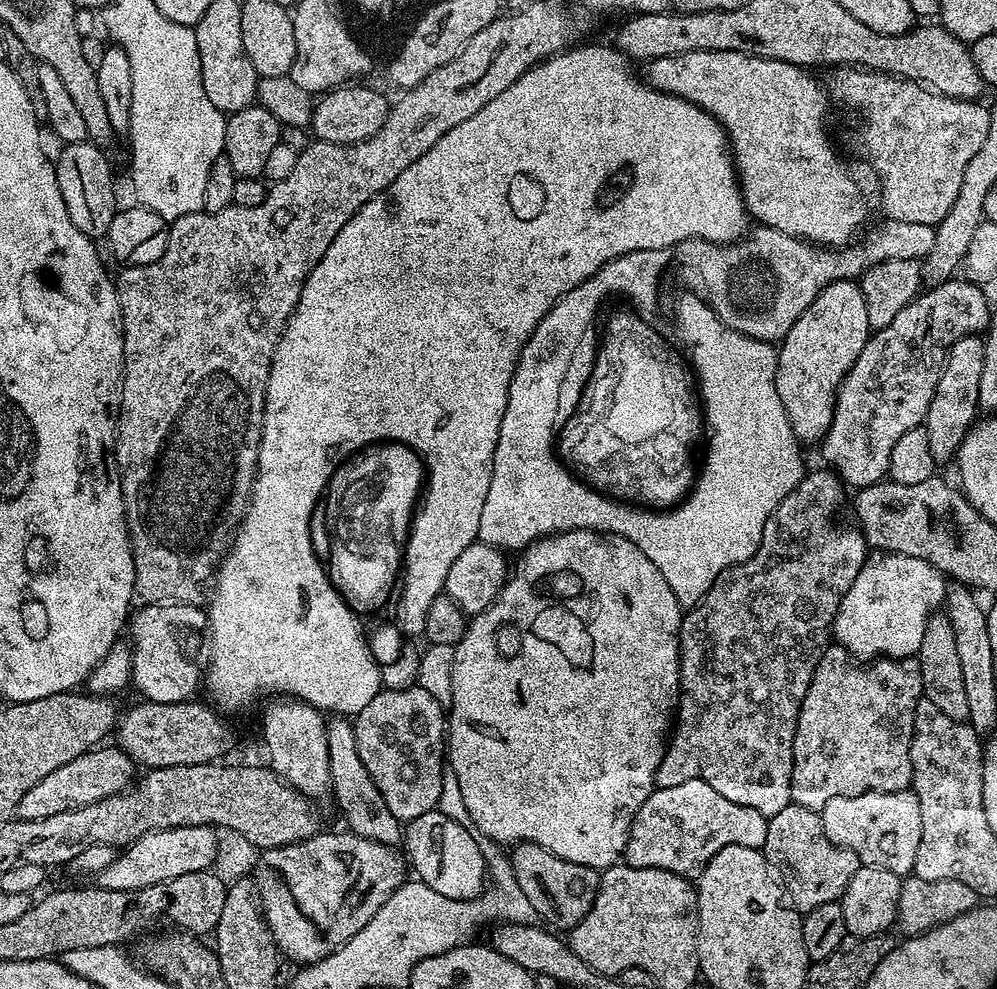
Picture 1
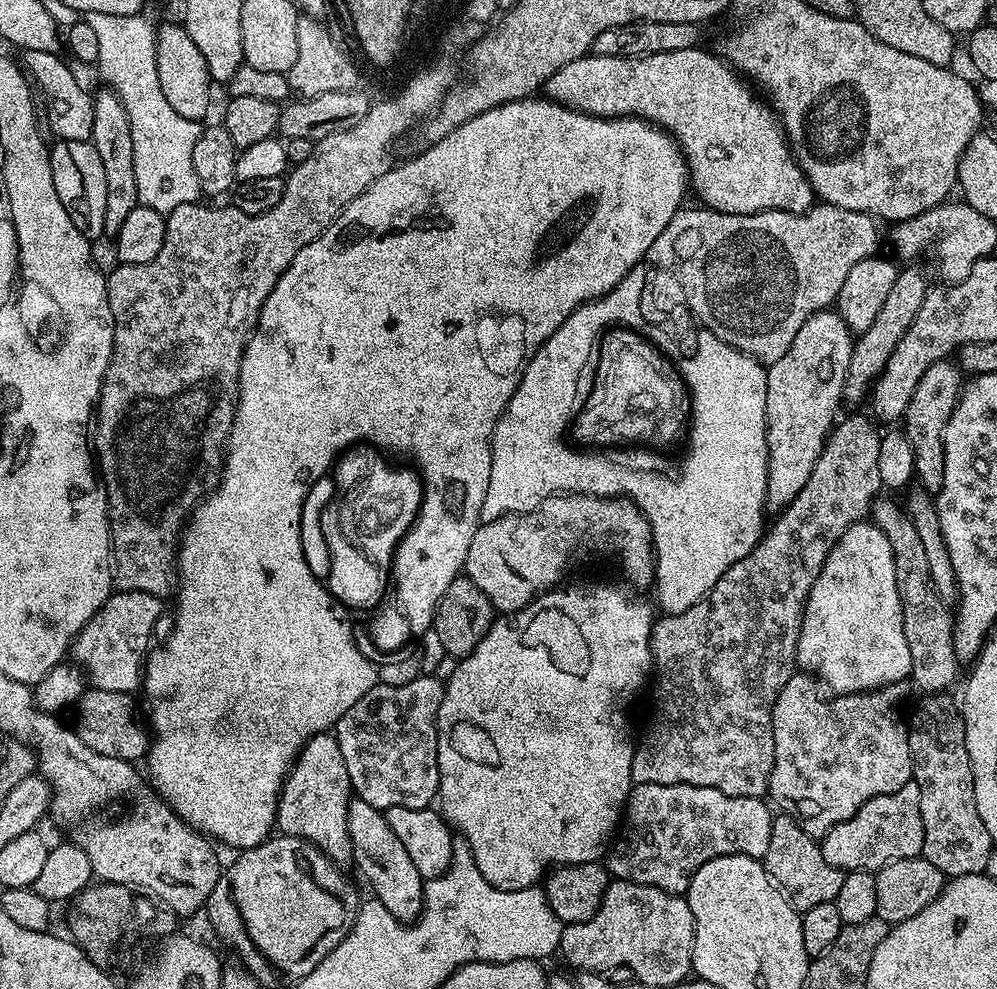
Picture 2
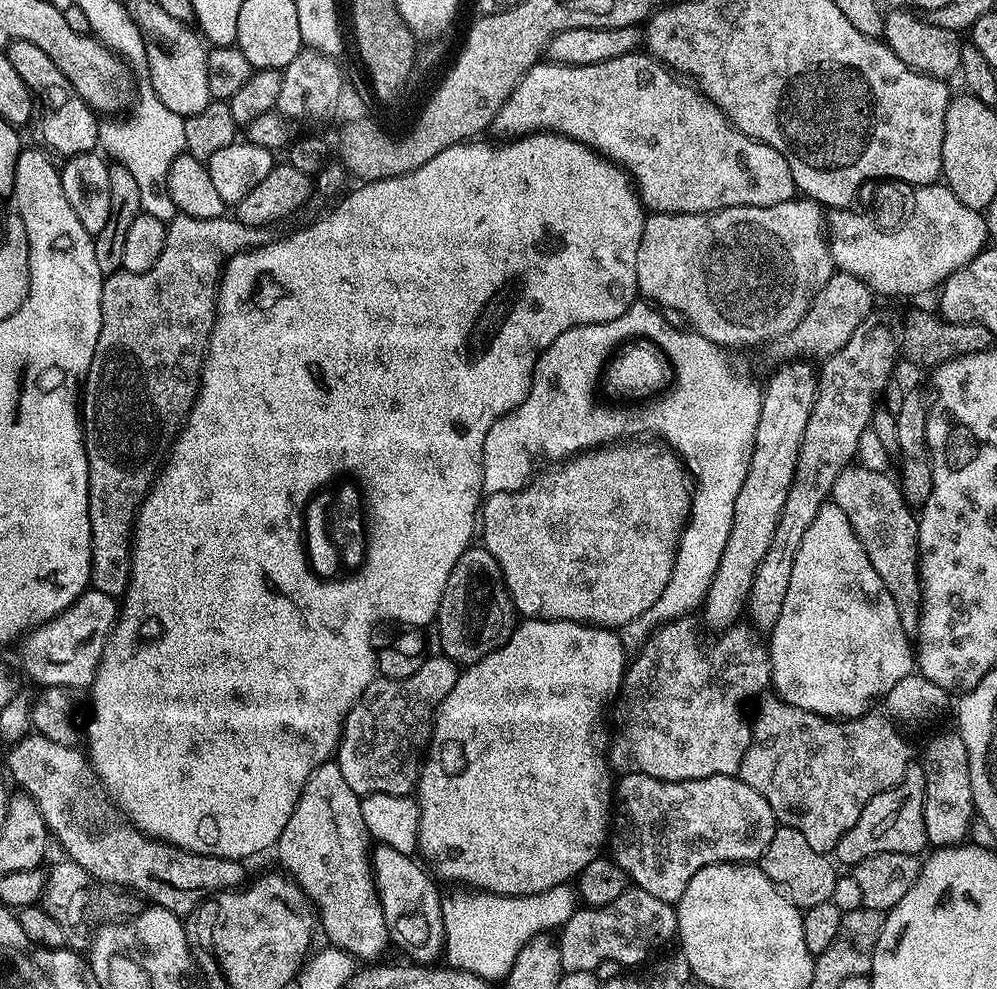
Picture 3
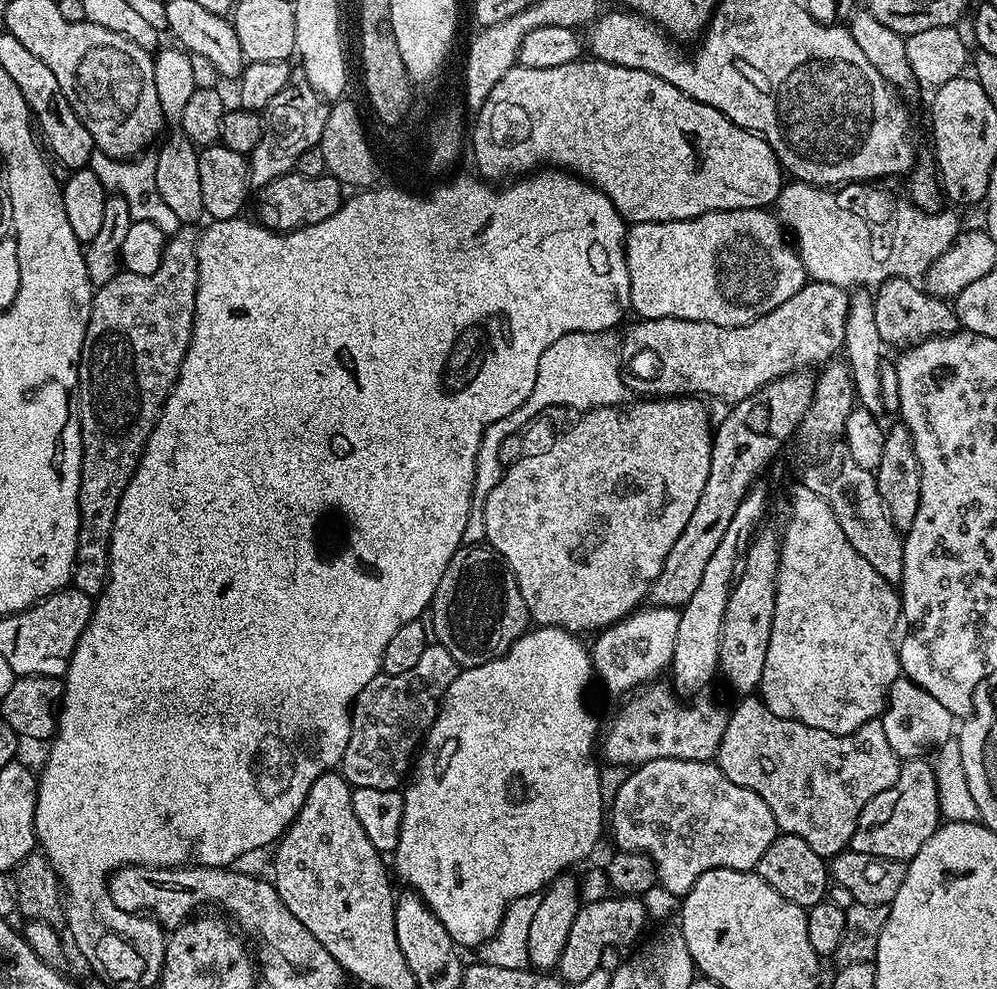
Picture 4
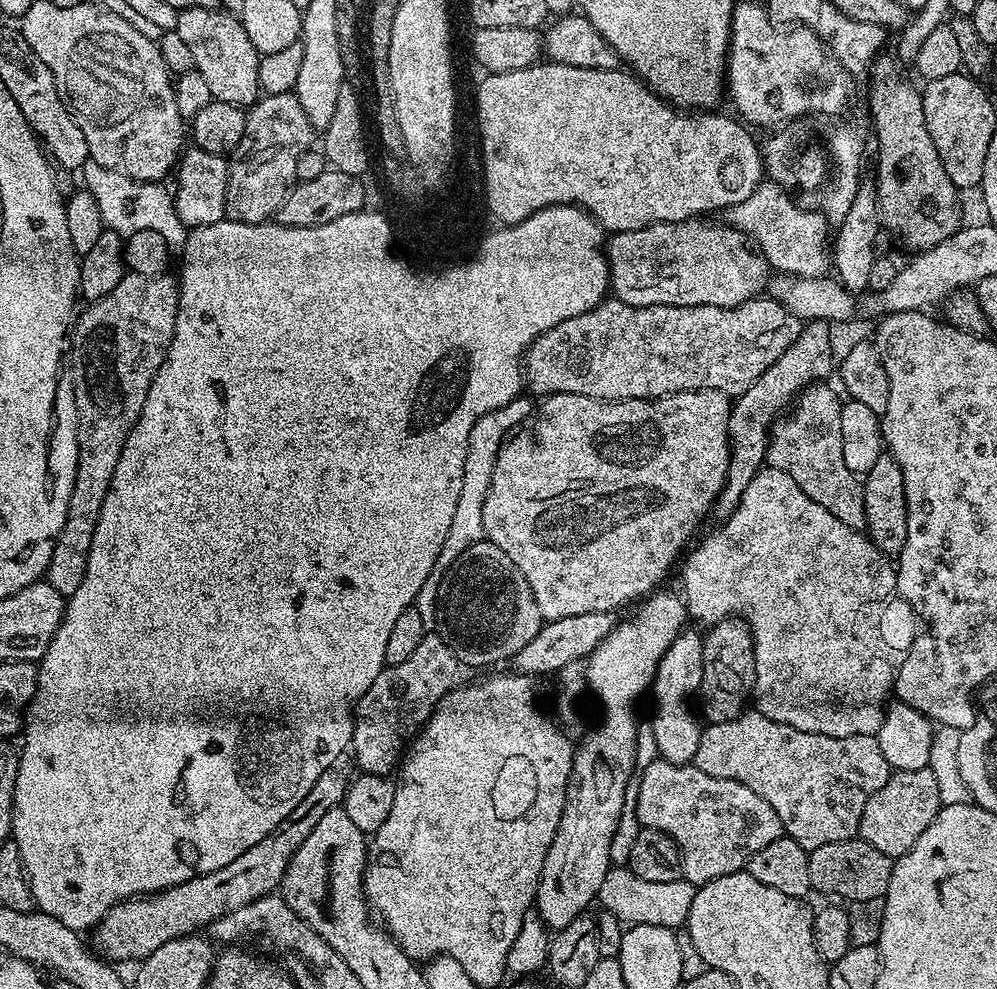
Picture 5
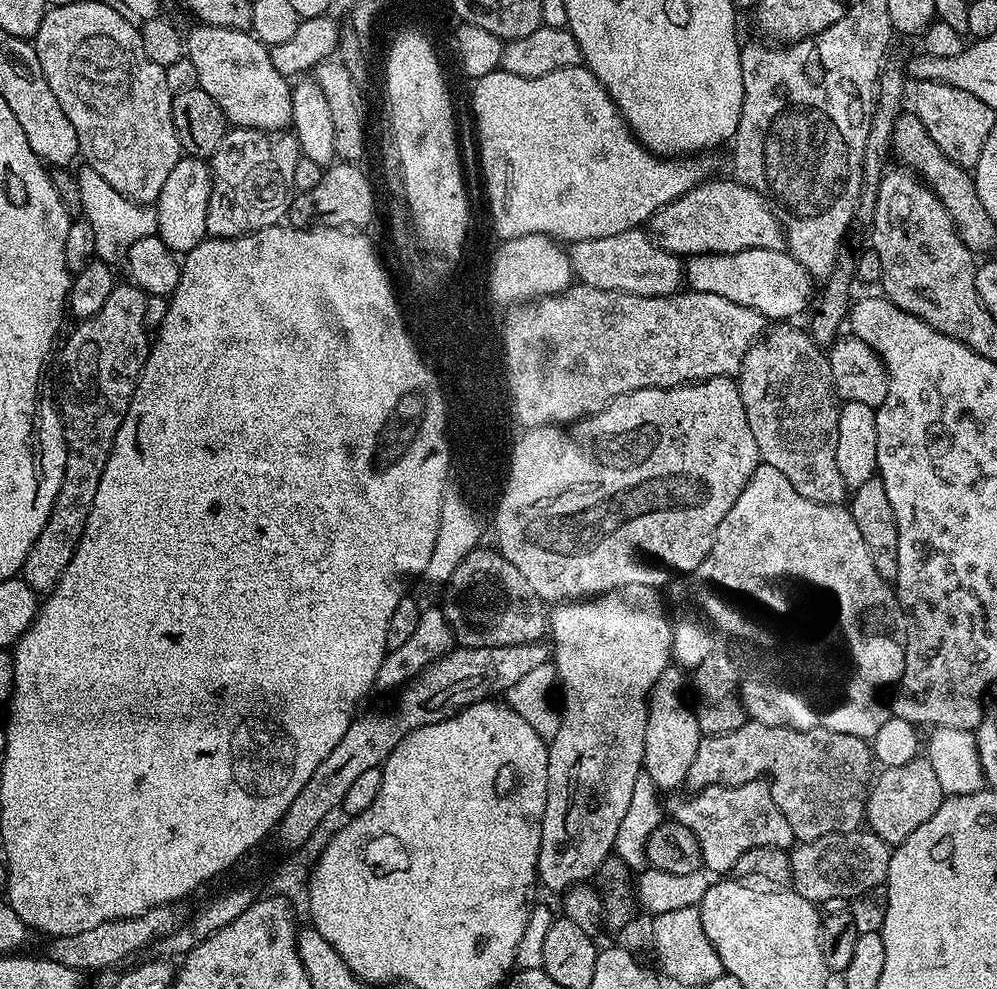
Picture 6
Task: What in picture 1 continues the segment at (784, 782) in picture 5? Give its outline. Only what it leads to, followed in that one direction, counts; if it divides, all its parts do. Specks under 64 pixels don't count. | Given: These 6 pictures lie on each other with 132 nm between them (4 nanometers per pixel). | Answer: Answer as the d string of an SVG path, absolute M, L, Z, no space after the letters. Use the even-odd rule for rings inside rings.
M829 643L798 710L792 759L792 798L795 803L807 808L822 809L826 802L830 802L830 798L839 796L857 796L863 792L897 792L912 783L910 742L914 734L914 710L917 700L924 694L919 659L853 660L852 653L847 652L841 644Z

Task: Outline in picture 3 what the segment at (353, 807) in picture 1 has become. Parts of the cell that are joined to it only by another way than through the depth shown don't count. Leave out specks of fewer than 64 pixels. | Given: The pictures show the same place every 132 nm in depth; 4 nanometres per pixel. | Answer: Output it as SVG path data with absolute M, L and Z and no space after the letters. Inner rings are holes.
M377 843L371 849L372 877L376 893L380 896L382 914L386 918L388 939L397 944L412 962L432 962L444 950L444 919L440 905L441 893L436 893L436 884L419 868L413 857L398 854L390 846Z

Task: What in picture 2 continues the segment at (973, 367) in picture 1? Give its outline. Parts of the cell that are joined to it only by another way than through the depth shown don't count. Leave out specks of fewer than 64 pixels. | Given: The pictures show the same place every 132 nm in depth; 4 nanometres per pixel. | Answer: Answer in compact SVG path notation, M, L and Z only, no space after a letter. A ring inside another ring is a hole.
M951 359L934 362L934 366L922 374L922 379L914 390L914 398L910 398L910 406L906 406L902 417L902 430L910 438L910 446L914 446L915 479L933 494L942 490L942 482L946 478L944 431L960 401L965 383L959 363Z

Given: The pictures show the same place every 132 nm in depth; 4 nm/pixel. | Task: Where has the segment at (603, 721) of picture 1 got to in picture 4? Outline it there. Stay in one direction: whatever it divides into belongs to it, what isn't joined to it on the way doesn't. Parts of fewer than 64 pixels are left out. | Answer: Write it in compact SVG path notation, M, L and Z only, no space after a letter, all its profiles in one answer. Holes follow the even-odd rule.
M536 626L531 630L524 632L521 636L514 641L513 644L508 647L508 652L502 654L498 658L494 658L490 662L486 662L482 666L474 666L473 668L466 668L457 671L454 682L450 682L450 690L446 690L444 699L440 701L440 710L436 713L436 720L433 722L432 727L429 728L427 736L422 741L422 747L419 749L418 755L414 760L414 771L411 773L410 779L407 781L406 787L403 789L404 793L404 805L402 806L402 826L400 827L400 833L398 834L398 846L394 853L394 859L396 859L396 872L402 879L408 883L407 887L416 895L421 896L428 904L428 909L435 914L438 918L438 922L442 922L442 926L446 926L446 930L450 934L452 943L464 948L476 948L479 949L492 939L496 932L500 928L500 924L504 921L504 915L506 910L515 902L518 898L523 896L534 896L543 893L544 889L561 875L571 864L576 864L579 860L584 860L592 851L596 848L596 843L600 840L600 835L605 835L606 832L606 796L604 800L604 792L600 789L600 772L596 769L596 756L592 753L592 746L597 745L598 732L596 736L596 720L592 717L590 709L584 705L584 695L588 692L588 687L594 684L594 673L592 670L592 654L587 643L583 644L581 637L575 632L569 632L567 628L550 628L547 626Z

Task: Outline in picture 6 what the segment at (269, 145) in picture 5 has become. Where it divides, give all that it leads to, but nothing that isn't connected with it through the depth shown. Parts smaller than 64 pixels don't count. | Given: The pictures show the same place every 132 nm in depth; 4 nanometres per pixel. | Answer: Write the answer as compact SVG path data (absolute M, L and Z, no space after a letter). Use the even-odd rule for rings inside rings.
M229 127L222 142L218 142L218 150L210 158L212 190L206 212L208 236L218 240L233 240L236 236L248 236L263 228L277 227L287 217L292 197L297 193L294 166L300 156L300 147L291 131L260 132L257 128Z

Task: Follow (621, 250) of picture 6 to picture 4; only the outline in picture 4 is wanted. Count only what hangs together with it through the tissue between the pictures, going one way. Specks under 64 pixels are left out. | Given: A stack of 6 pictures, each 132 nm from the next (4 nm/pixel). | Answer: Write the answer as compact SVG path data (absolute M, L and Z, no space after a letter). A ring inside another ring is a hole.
M727 208L721 212L707 212L689 220L659 220L658 222L642 222L632 224L624 238L624 257L626 270L630 270L630 302L631 311L637 312L640 320L657 320L658 318L682 318L690 322L714 322L714 326L737 328L754 322L760 316L770 314L782 302L794 298L798 290L806 283L806 273L800 256L796 252L793 241L786 235L786 229L771 211L763 208Z

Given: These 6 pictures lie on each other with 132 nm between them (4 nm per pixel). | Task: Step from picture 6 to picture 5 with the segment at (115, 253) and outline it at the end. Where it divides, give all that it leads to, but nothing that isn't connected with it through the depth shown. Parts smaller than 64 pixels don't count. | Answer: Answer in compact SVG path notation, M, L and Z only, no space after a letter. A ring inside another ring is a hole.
M92 160L85 162L82 175L83 187L94 194L94 202L98 202L98 211L102 213L102 222L107 231L126 238L130 234L138 234L138 230L154 230L157 234L162 234L162 238L166 238L169 249L183 249L189 229L178 218L173 193L169 189L167 192L163 183L131 180L126 178L126 174L106 170L106 166L98 166Z

